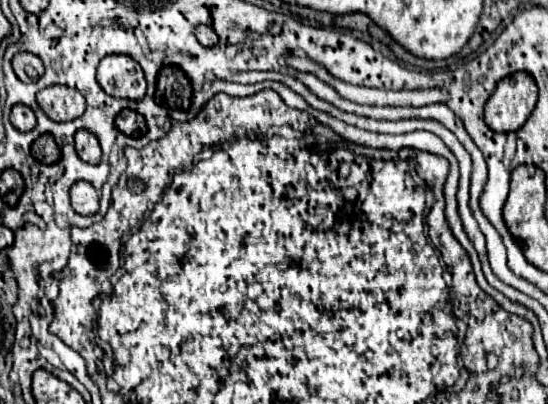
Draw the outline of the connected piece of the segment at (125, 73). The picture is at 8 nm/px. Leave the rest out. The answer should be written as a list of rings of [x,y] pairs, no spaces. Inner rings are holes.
[[[107,55],[97,67],[97,81],[109,95],[123,99],[143,99],[147,81],[141,65],[129,55]]]

